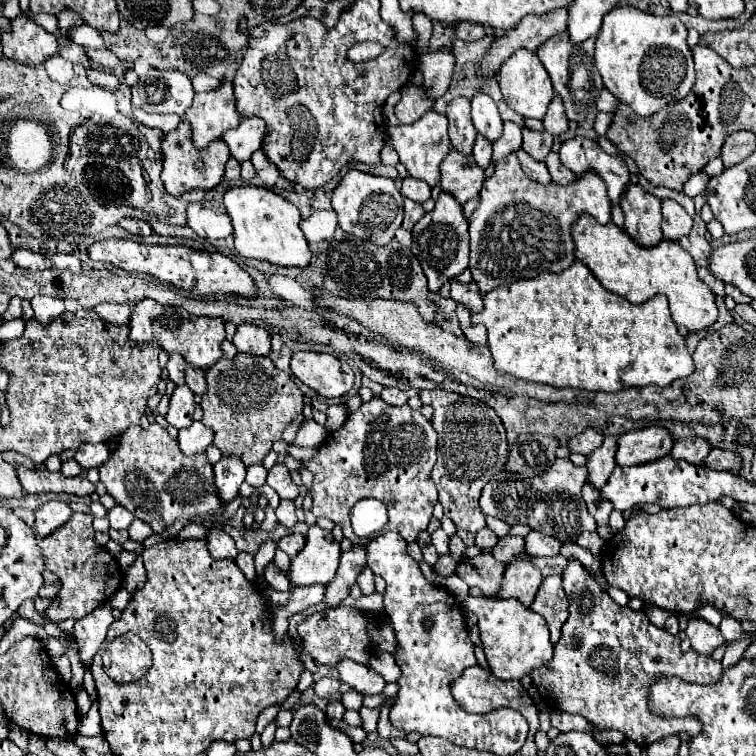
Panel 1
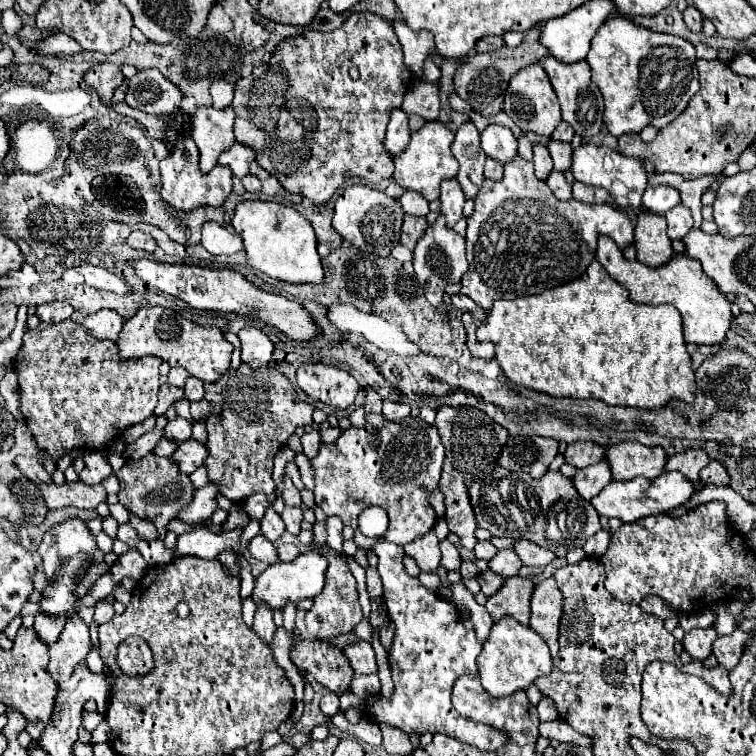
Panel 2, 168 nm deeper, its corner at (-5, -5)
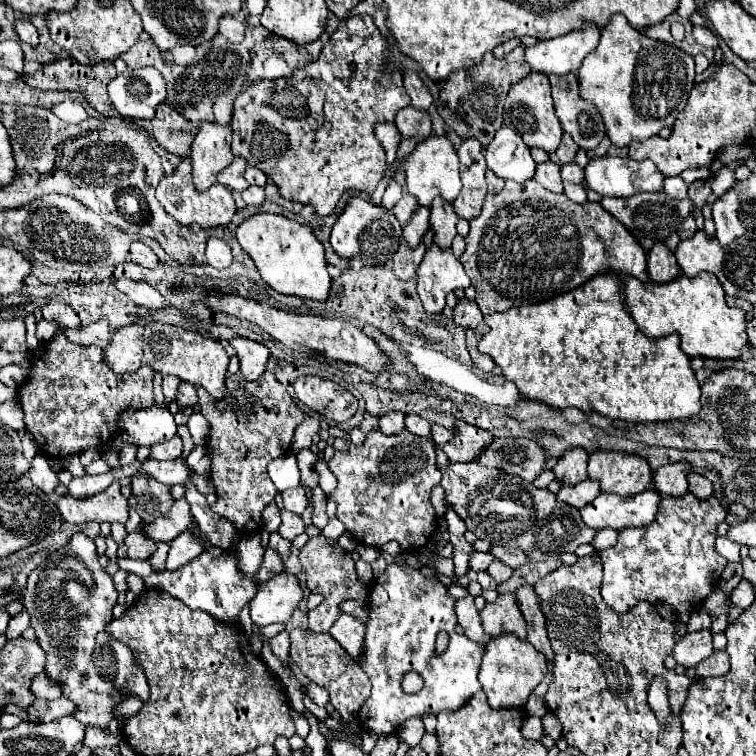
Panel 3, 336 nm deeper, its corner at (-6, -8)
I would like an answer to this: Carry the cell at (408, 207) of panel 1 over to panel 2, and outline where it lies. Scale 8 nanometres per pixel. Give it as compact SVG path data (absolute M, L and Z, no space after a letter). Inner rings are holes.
M405 216L405 222L403 222L403 230L401 230L401 244L407 246L409 250L415 248L417 240L425 234L425 228L427 228L427 220L425 218L417 218L417 216Z

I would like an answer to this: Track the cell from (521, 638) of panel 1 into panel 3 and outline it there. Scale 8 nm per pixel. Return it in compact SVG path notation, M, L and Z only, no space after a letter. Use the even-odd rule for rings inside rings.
M502 633L502 637L490 639L486 643L486 653L480 665L478 679L482 683L484 693L488 695L488 703L492 709L502 707L524 707L528 695L534 691L534 687L544 679L548 671L548 661L534 649L528 641L518 641L512 633Z

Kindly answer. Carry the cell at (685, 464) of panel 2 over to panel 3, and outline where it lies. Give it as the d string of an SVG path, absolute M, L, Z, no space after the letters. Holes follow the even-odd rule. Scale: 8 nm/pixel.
M686 461L658 467L654 471L654 489L662 493L662 497L682 497L688 493L688 473L690 465L686 465Z

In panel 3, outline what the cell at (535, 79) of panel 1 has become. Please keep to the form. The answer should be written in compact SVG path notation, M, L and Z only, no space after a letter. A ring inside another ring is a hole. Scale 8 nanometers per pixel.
M530 73L528 77L510 87L504 105L504 125L514 129L526 145L540 147L544 151L556 151L562 137L562 127L554 113L550 97L550 81L544 73Z

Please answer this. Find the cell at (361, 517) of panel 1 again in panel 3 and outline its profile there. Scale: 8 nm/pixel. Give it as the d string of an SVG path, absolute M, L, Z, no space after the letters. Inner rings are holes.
M388 563L386 571L374 579L370 593L368 593L368 607L370 607L370 621L366 625L366 647L362 657L362 669L368 671L372 681L372 693L366 703L358 711L358 721L362 727L372 729L376 735L390 735L394 733L408 717L426 717L438 715L442 709L458 711L476 691L480 691L478 669L484 657L484 647L474 645L465 635L454 633L456 627L456 613L454 613L454 599L446 595L446 587L440 579L426 579L420 571L402 565L402 563ZM446 631L450 635L450 645L444 653L436 653L436 635ZM406 671L416 671L424 679L424 687L416 695L406 695L400 687L402 677Z

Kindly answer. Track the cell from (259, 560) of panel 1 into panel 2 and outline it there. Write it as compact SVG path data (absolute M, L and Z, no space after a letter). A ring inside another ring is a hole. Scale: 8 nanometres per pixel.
M261 604L261 606L257 608L253 630L261 636L261 640L263 640L263 642L267 642L267 644L271 642L271 638L273 638L273 634L275 634L275 630L277 630L277 626L273 624L273 614L271 614L271 610L267 608L267 604Z

